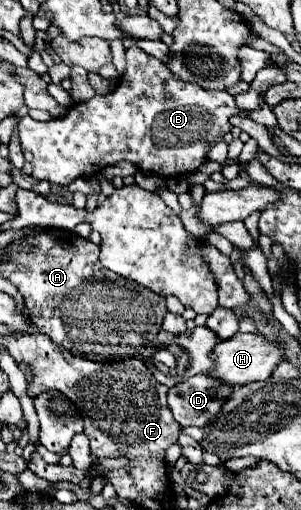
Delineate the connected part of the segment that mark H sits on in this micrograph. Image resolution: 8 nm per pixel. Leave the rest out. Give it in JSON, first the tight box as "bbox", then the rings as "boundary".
{"bbox":[211,332,285,384],"boundary":[[[237,332],[233,338],[229,338],[229,342],[219,342],[213,350],[213,358],[215,358],[215,370],[211,372],[211,376],[231,382],[231,384],[249,384],[249,382],[257,382],[257,380],[267,380],[271,378],[273,370],[277,368],[277,364],[285,362],[285,354],[279,342],[269,340],[263,334],[241,334]]]}

